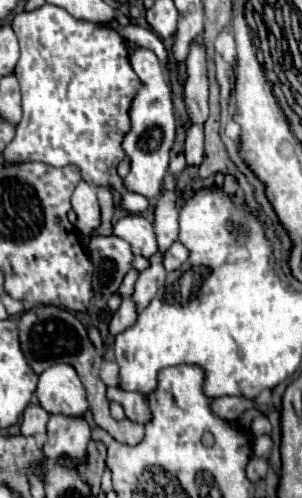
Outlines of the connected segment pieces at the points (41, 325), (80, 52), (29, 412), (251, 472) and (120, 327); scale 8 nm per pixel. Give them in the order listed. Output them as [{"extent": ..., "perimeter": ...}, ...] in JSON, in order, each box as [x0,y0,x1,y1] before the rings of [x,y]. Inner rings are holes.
[{"extent":[19,306,145,444],"perimeter":[[[39,306],[33,310],[27,310],[21,320],[19,320],[19,340],[21,340],[21,350],[25,352],[25,358],[29,360],[29,366],[33,368],[35,374],[41,374],[43,368],[49,368],[53,364],[73,364],[73,368],[77,370],[85,390],[87,390],[87,400],[91,406],[91,414],[97,422],[97,426],[101,426],[103,430],[107,430],[117,442],[123,444],[139,444],[145,438],[145,426],[143,424],[133,424],[129,420],[117,422],[111,418],[109,414],[109,400],[105,396],[105,384],[99,378],[99,368],[101,368],[101,354],[95,350],[93,342],[87,336],[87,328],[67,310],[57,308],[57,306]]]},{"extent":[3,4,139,194],"perimeter":[[[43,4],[33,12],[17,12],[11,24],[19,38],[21,58],[15,68],[23,96],[23,118],[17,124],[15,138],[3,150],[7,162],[43,162],[49,166],[75,164],[81,176],[91,186],[109,186],[117,194],[125,192],[123,178],[117,176],[117,164],[125,158],[121,138],[129,130],[129,104],[139,90],[139,78],[135,76],[125,40],[111,28],[75,20],[67,10]]]},{"extent":[21,404,49,436],"perimeter":[[[29,404],[27,410],[23,412],[23,422],[21,422],[21,436],[35,436],[45,432],[49,414],[39,406],[39,404]]]},{"extent":[245,458,267,482],"perimeter":[[[253,458],[253,460],[249,460],[245,472],[247,472],[247,476],[249,476],[251,482],[259,482],[267,474],[267,460],[265,458]]]},{"extent":[109,298,139,336],"perimeter":[[[125,298],[125,300],[121,302],[119,310],[113,312],[113,316],[111,316],[109,332],[111,332],[113,336],[119,334],[119,332],[123,332],[125,328],[129,328],[129,326],[133,326],[133,324],[137,322],[137,316],[139,316],[137,304],[135,304],[131,298]]]}]

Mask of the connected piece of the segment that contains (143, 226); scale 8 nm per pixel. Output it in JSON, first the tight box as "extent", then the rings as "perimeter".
{"extent":[113,214,157,258],"perimeter":[[[127,214],[119,218],[113,226],[113,234],[125,240],[133,248],[135,256],[139,254],[143,258],[151,258],[157,252],[153,224],[147,218],[143,218],[141,214]]]}

